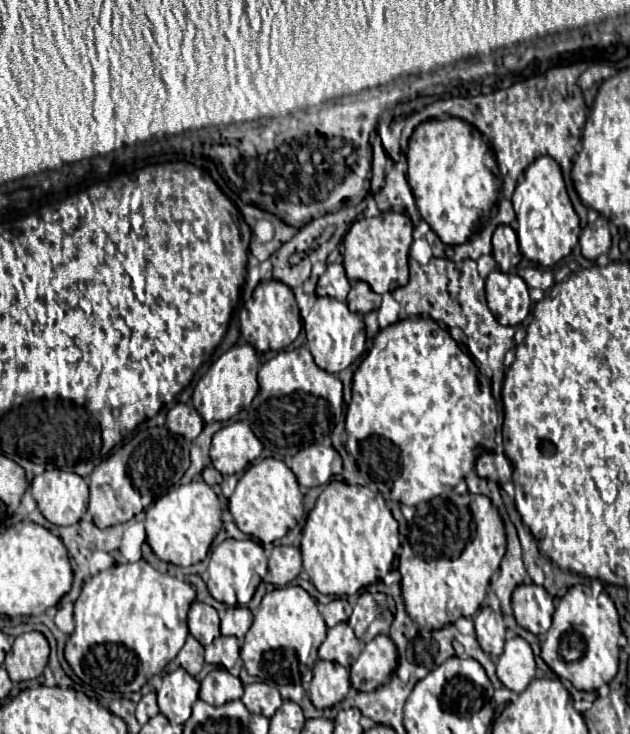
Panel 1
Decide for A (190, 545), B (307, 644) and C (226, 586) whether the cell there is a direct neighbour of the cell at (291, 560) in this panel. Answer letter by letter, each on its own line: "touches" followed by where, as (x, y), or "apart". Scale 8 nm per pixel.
A: apart
B: touches (284, 586)
C: touches (268, 561)

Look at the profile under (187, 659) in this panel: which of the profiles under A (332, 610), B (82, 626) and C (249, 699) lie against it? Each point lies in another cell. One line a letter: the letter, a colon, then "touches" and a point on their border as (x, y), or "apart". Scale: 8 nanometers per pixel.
A: apart
B: touches (180, 649)
C: apart

